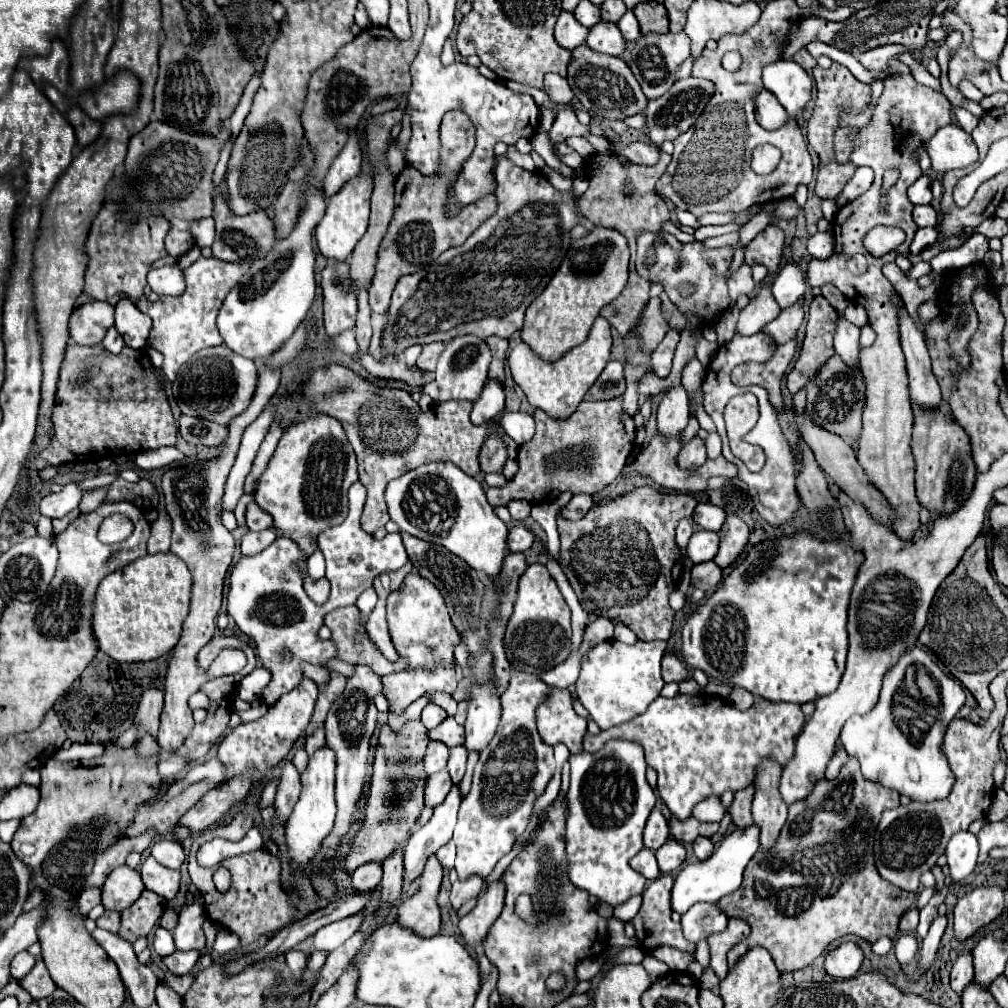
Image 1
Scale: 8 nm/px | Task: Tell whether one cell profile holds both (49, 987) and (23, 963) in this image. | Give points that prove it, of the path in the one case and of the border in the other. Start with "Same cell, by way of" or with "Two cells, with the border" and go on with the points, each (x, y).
Two cells, with the border (17, 980), (25, 978), (34, 969), (34, 966), (36, 965), (36, 962), (38, 960)

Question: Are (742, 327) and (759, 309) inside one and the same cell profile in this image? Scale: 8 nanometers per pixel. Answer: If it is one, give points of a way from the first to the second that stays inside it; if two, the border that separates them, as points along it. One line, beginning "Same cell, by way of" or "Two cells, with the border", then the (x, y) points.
Same cell, by way of (752, 320)

